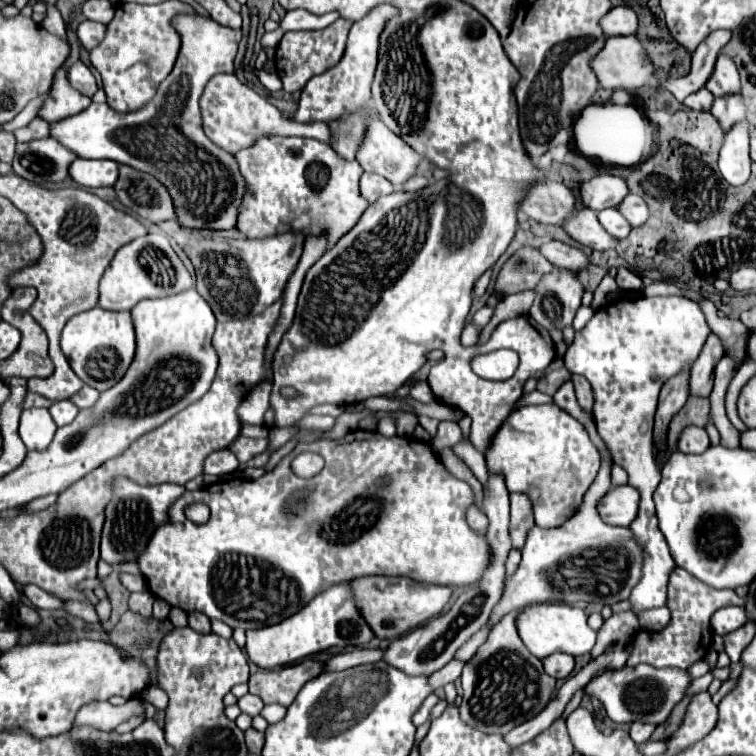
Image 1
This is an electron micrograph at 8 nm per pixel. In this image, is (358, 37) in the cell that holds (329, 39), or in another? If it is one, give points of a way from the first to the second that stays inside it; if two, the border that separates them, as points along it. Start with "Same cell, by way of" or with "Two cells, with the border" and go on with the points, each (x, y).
Two cells, with the border (302, 91), (311, 78), (334, 68), (343, 59), (348, 35), (354, 23)

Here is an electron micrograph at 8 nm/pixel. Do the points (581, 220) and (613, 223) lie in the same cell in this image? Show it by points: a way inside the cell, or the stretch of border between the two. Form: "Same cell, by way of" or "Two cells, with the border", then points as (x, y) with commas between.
Two cells, with the border (596, 211), (597, 218), (599, 219), (601, 226), (603, 226), (604, 231), (607, 231), (608, 235), (613, 236), (613, 238), (616, 238), (618, 241)

